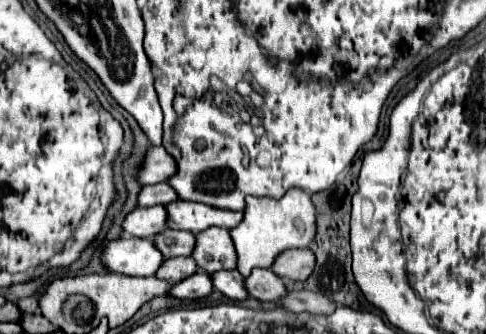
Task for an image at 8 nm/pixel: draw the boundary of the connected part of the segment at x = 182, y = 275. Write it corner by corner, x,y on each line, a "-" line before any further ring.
189,256
189,258
169,258
165,262
165,266
161,266
161,272
157,272
157,278
163,280
173,280
173,284
193,276
199,270
197,262

